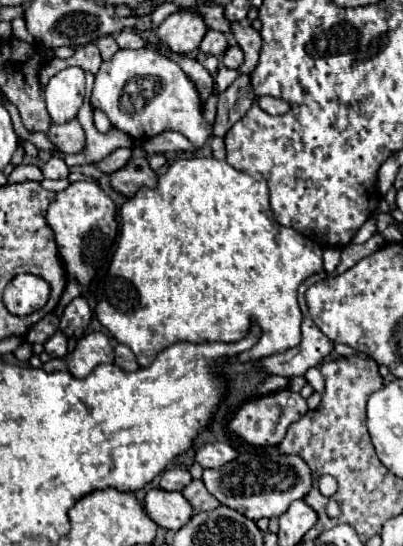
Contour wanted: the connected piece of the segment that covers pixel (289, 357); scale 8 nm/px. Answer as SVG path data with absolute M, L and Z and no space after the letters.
M325 271L315 274L306 279L299 287L299 306L303 311L303 339L297 347L279 353L279 355L271 355L267 359L263 359L263 369L267 369L273 375L285 375L285 377L295 377L295 375L305 375L307 369L315 367L321 363L323 357L327 357L331 353L331 341L317 329L317 325L309 319L309 311L307 311L307 303L305 303L305 289L315 284L321 279L329 276Z

